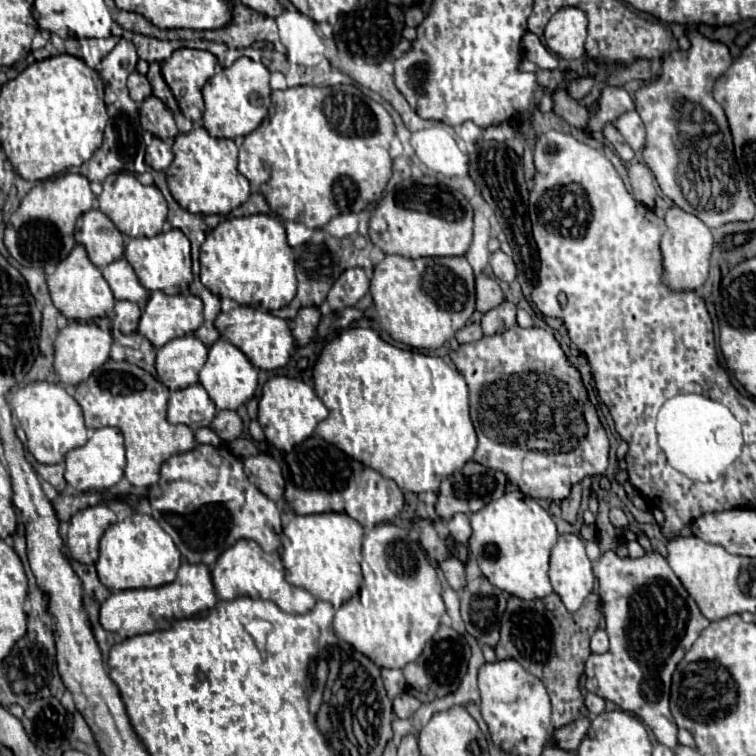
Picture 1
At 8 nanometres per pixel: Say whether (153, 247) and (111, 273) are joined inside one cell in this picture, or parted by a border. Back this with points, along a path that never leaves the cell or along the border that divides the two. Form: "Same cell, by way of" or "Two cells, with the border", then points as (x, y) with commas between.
Two cells, with the border (124, 256), (133, 266), (139, 278), (139, 283), (150, 292)

